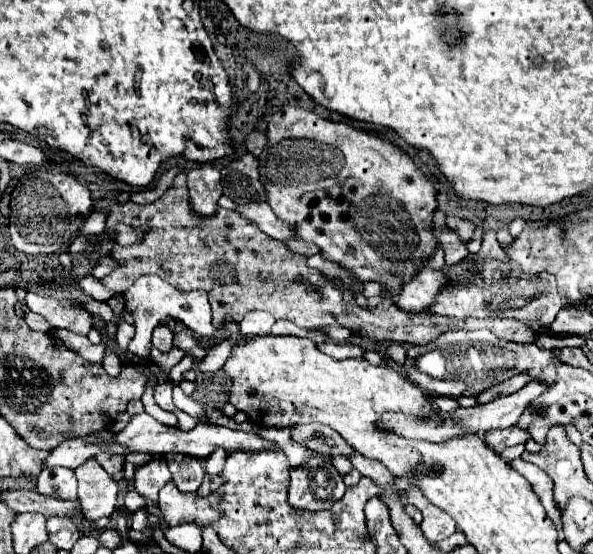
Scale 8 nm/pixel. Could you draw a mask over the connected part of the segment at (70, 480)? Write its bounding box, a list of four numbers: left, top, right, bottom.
[36,468,77,501]

